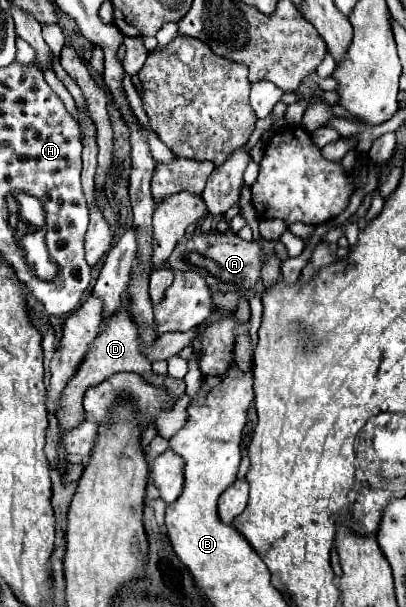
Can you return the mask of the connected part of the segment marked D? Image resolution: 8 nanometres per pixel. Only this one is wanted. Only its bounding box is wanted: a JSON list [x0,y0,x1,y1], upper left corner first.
[56,295,152,479]

